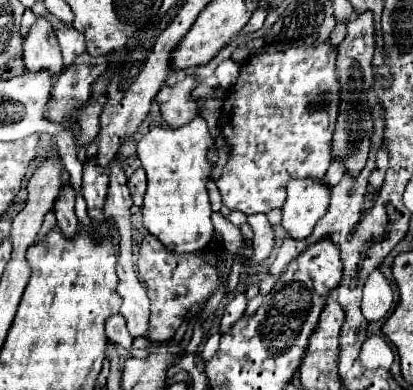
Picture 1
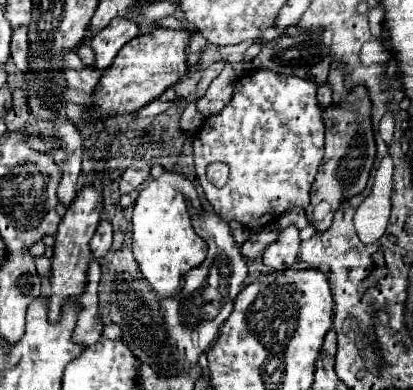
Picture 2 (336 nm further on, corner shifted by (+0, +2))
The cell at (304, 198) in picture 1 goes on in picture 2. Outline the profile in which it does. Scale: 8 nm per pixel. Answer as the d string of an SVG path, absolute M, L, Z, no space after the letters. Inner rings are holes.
M288 226L280 232L280 236L264 250L262 262L274 272L282 272L294 266L300 250L300 236L296 226Z

